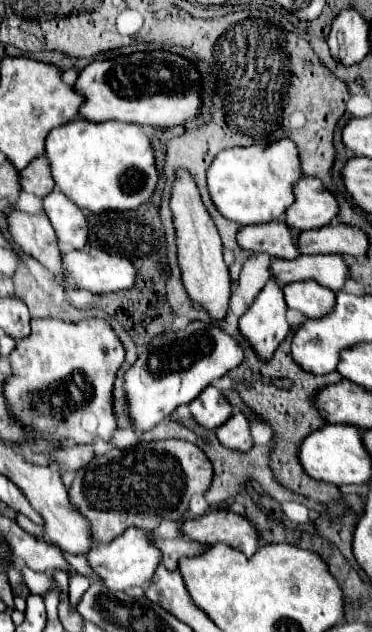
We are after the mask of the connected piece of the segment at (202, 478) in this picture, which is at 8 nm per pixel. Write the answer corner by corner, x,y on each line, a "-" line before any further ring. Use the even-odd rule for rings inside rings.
140,442
126,450
112,448
78,470
70,486
72,504
90,520
96,542
110,542
128,526
156,530
164,520
182,520
194,494
206,494
212,484
212,462
192,442

